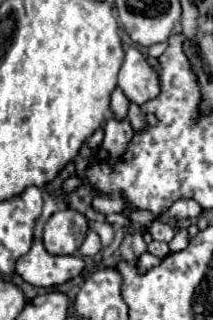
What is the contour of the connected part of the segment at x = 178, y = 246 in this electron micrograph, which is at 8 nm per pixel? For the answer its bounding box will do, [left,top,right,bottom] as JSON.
[168,229,188,252]

